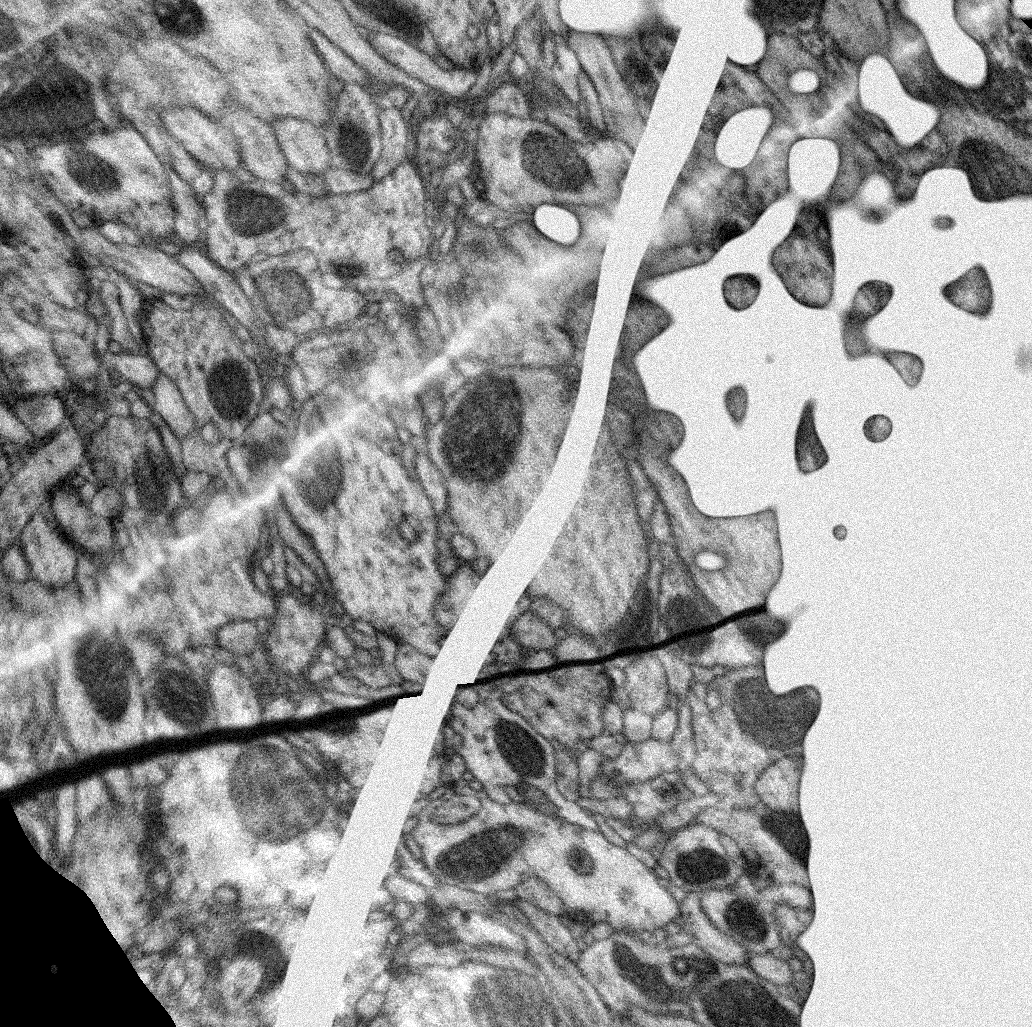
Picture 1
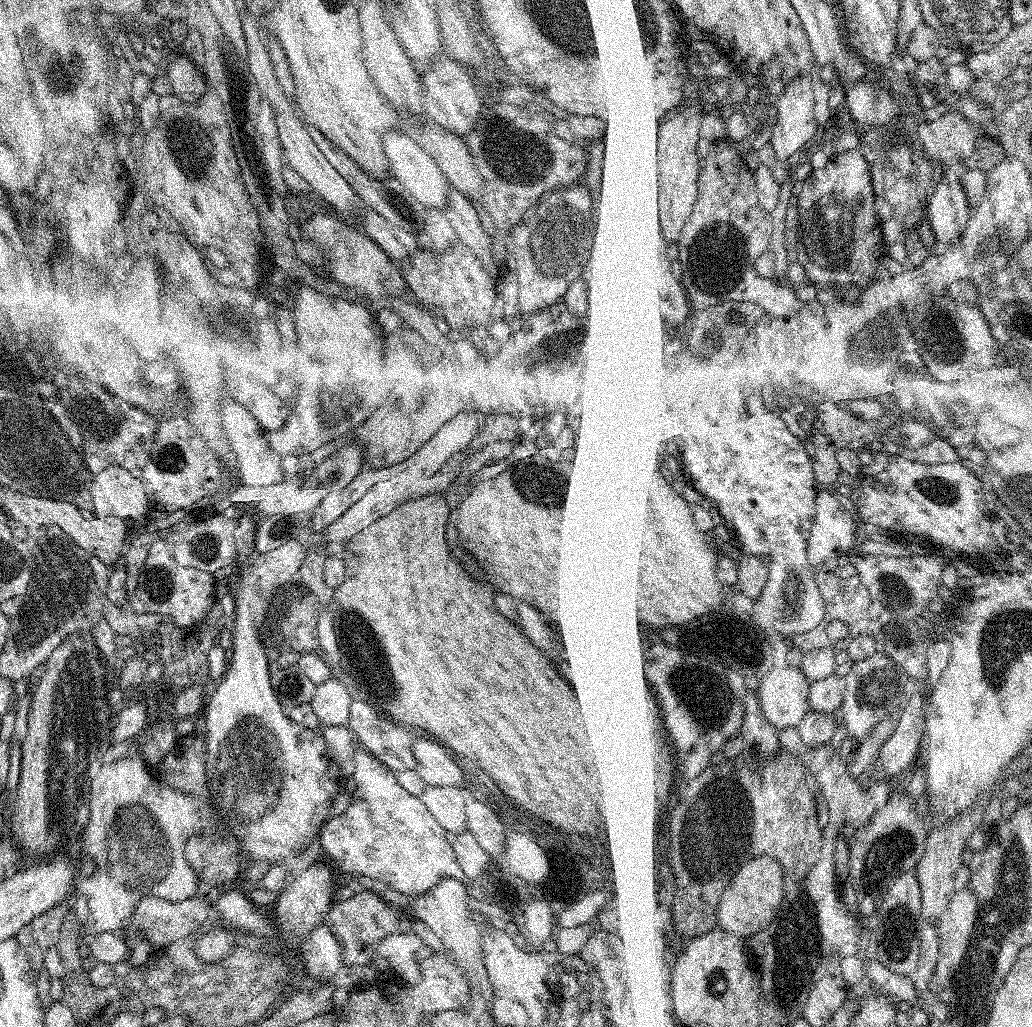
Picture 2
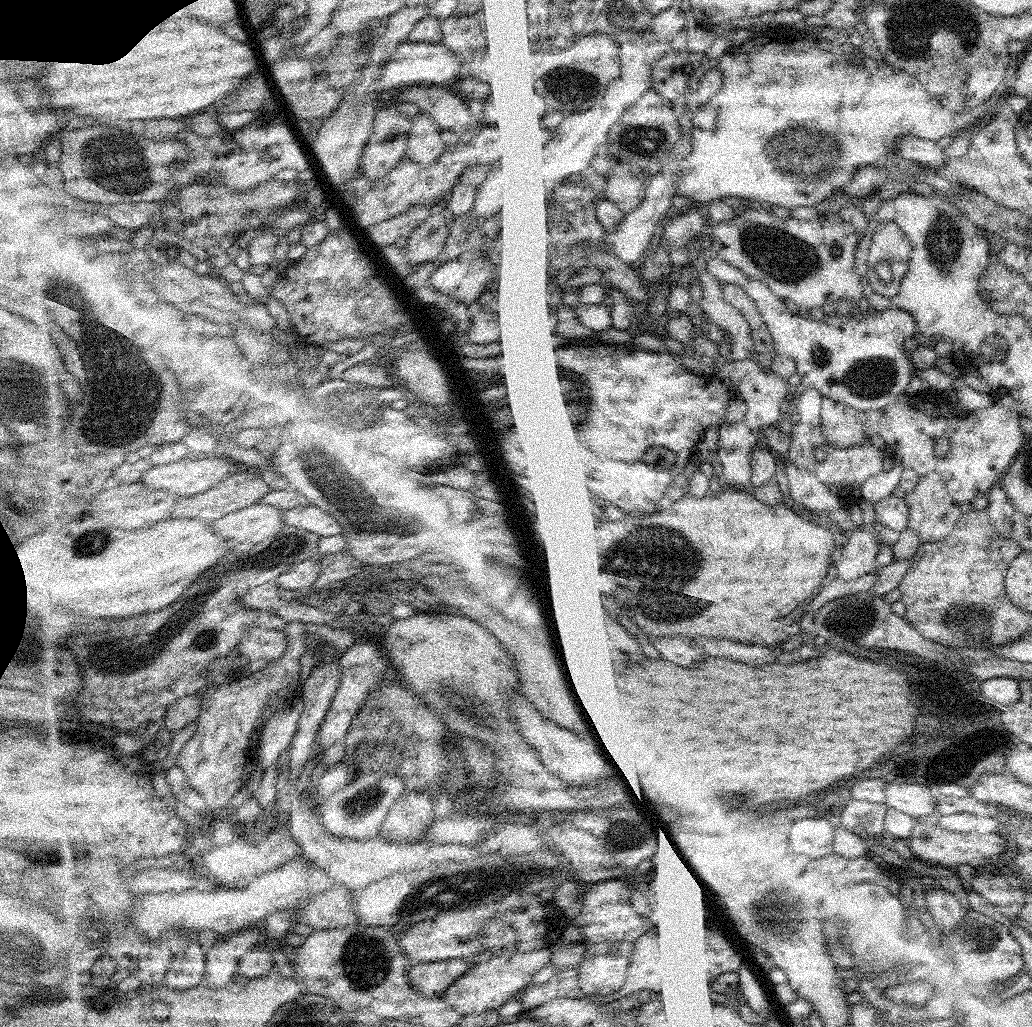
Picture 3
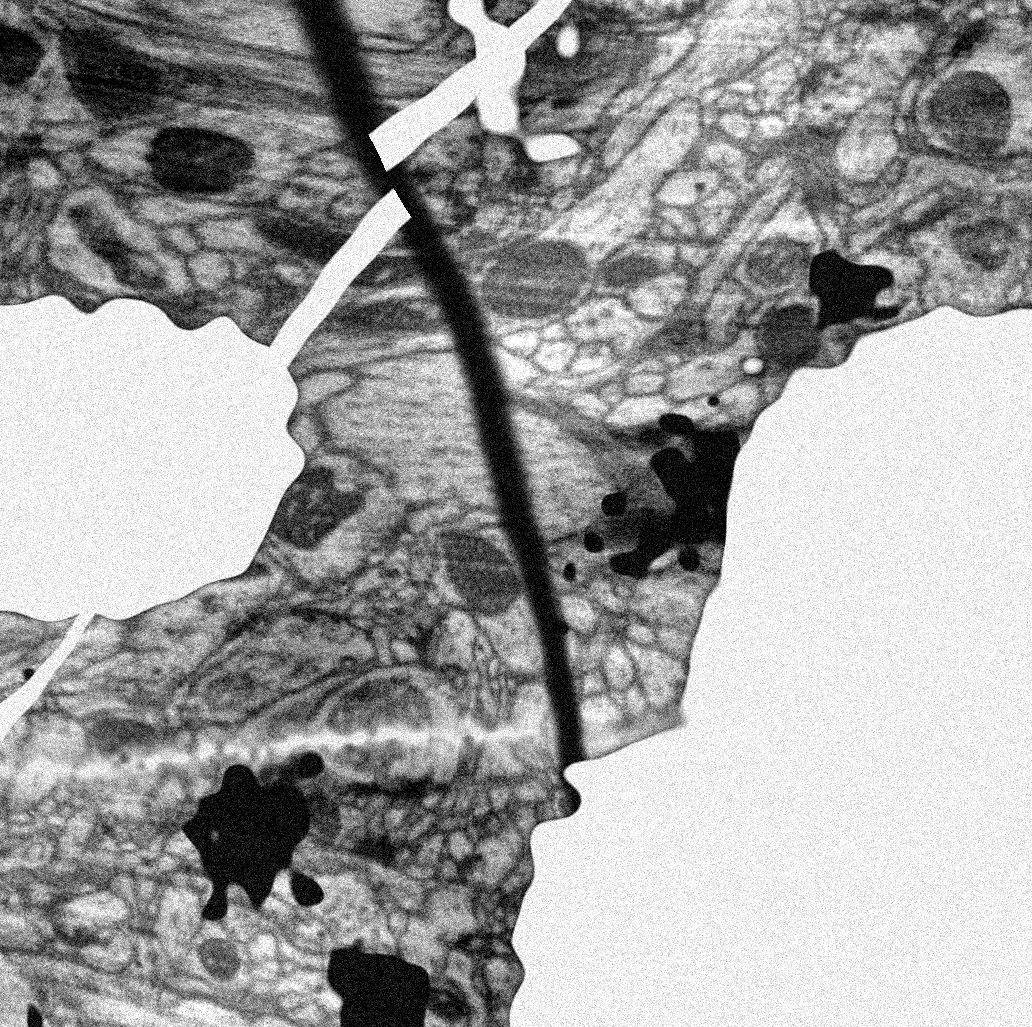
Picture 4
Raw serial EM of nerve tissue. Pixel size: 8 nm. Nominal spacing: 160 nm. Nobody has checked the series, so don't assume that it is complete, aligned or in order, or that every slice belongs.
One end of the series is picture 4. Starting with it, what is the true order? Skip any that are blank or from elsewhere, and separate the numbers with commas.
4, 3, 1, 2

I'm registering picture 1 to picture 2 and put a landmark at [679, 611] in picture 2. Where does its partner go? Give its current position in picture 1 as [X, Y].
[617, 569]

